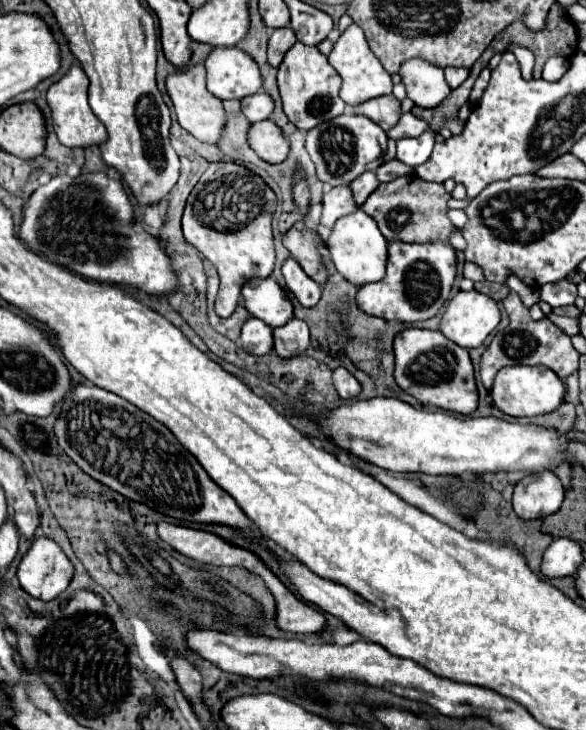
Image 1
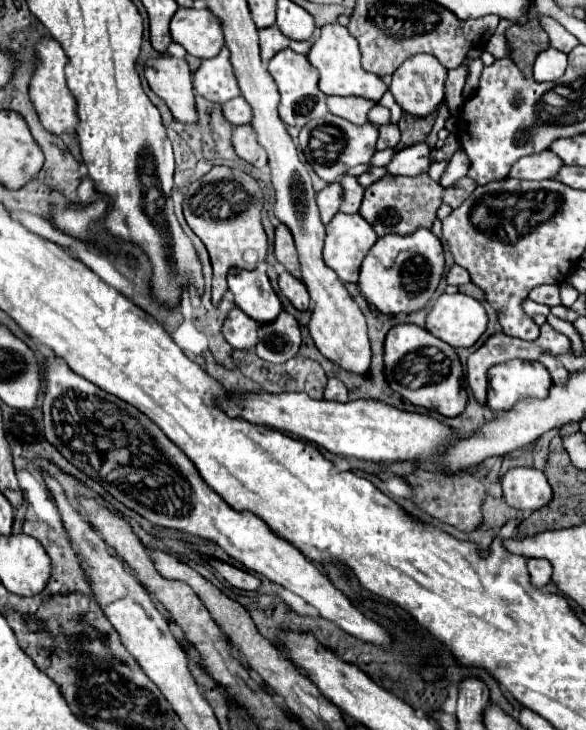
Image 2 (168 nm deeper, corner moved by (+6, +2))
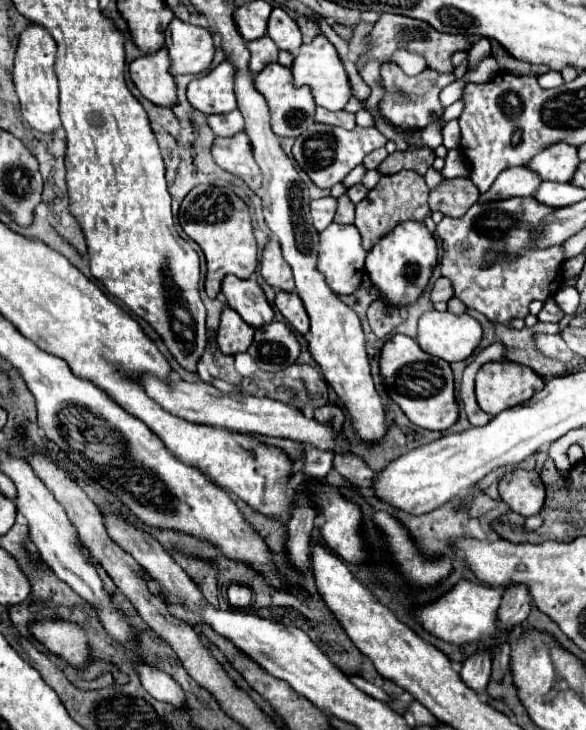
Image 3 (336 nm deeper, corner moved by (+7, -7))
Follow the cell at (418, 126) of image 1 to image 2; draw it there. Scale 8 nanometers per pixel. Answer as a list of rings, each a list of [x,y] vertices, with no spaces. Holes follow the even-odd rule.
[[[381,125],[379,127],[379,141],[377,141],[377,149],[393,149],[399,141],[401,133],[399,133],[399,127],[397,125]]]

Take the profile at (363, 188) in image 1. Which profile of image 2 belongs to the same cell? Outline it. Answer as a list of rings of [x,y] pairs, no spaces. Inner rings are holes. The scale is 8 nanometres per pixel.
[[[343,175],[341,187],[343,187],[341,213],[357,213],[361,201],[363,201],[363,191],[365,189],[357,183],[357,177],[351,177],[351,175]]]

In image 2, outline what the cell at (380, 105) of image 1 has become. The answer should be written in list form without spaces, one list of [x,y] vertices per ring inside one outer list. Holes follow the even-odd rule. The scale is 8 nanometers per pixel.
[[[327,97],[329,113],[353,121],[355,125],[367,123],[367,111],[373,105],[373,101],[365,101],[363,97]]]

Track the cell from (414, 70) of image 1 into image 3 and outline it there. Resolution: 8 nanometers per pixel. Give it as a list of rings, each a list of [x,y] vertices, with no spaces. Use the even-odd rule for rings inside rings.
[[[392,64],[390,66],[390,80],[384,76],[386,96],[382,98],[378,108],[390,122],[394,122],[396,126],[400,126],[404,130],[406,128],[424,128],[442,116],[444,108],[438,100],[438,94],[450,82],[454,82],[454,74],[438,74],[436,70],[426,68],[418,76],[406,76],[396,64]]]

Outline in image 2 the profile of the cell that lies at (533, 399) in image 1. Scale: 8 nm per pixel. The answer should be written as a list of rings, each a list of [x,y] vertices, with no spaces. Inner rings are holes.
[[[521,359],[493,365],[487,371],[487,379],[487,405],[495,413],[511,409],[521,397],[547,397],[549,385],[553,383],[539,361]]]

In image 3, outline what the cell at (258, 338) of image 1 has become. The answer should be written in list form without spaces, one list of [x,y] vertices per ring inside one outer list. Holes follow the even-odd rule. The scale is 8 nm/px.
[[[226,308],[222,312],[222,320],[220,320],[220,328],[216,334],[216,342],[218,348],[222,350],[222,354],[238,354],[238,352],[246,352],[248,346],[252,344],[254,338],[254,328],[248,326],[238,312],[234,312],[232,308]]]

